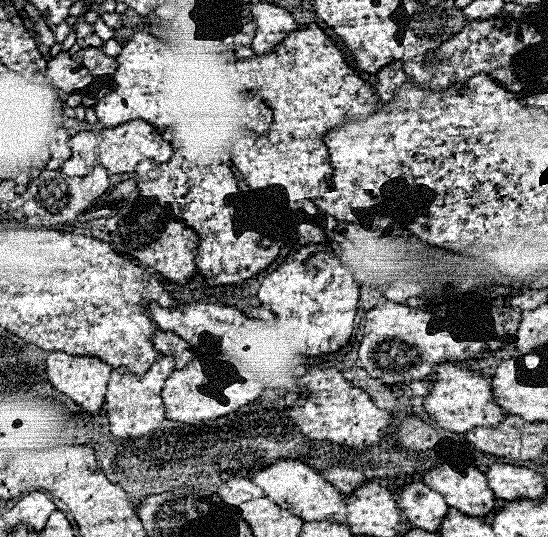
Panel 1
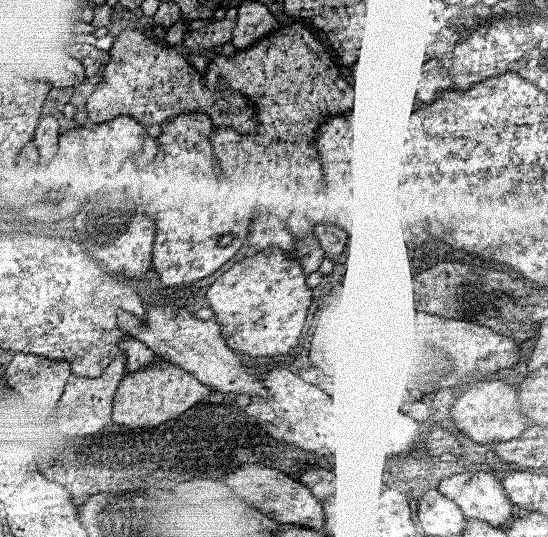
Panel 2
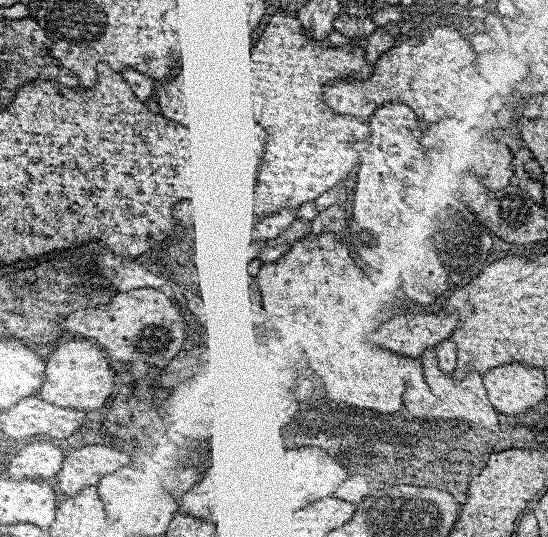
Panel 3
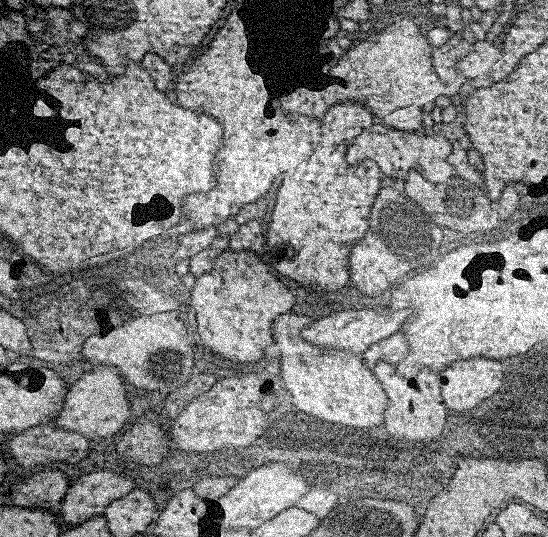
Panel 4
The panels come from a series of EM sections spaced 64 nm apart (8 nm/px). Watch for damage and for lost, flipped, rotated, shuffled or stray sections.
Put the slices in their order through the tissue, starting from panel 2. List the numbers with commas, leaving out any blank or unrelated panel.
2, 1, 4, 3

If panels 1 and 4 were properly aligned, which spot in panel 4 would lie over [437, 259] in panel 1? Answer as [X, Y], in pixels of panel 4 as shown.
[114, 269]

